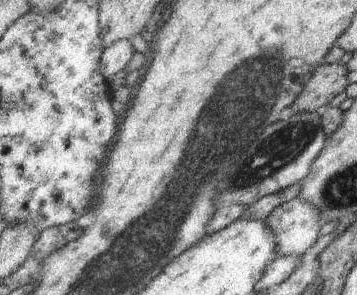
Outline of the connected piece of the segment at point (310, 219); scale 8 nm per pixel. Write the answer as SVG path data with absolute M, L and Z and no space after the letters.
M299 196L273 210L265 222L277 236L279 257L301 257L307 252L320 238L323 218L319 208Z

